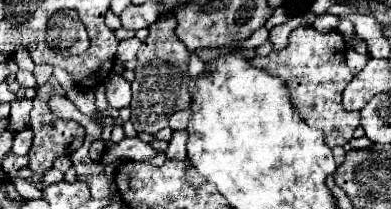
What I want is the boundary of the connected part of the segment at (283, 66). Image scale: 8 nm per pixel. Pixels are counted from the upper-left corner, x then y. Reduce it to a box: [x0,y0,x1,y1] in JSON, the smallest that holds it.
[251,24,359,148]

